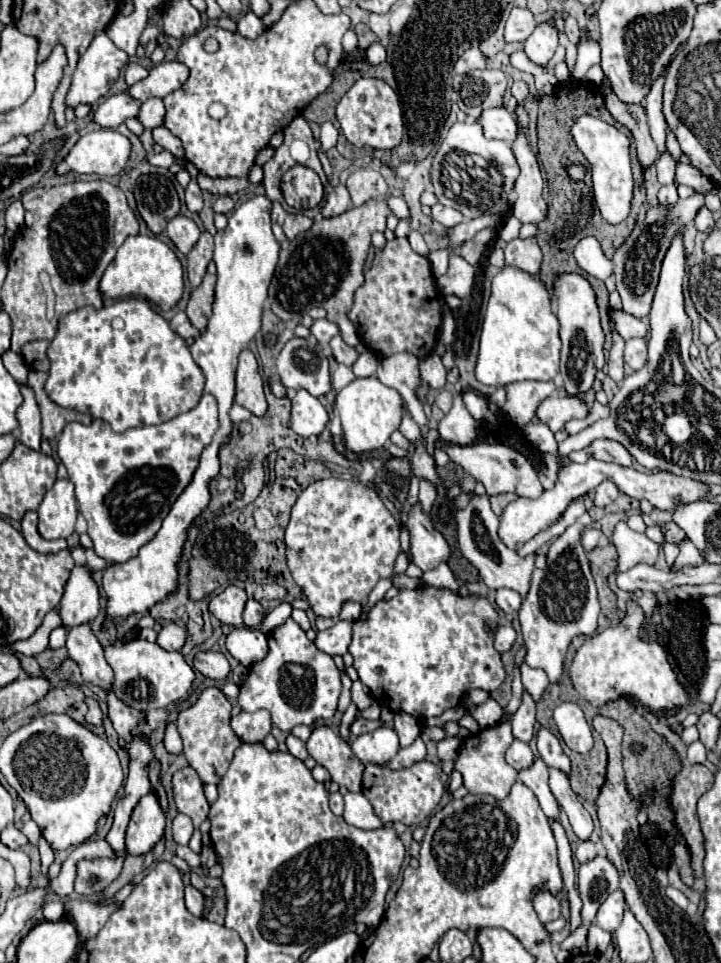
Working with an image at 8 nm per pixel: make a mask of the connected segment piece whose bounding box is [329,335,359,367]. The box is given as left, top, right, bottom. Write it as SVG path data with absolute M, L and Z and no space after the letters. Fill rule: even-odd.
M335 335L331 341L329 341L329 347L331 347L331 353L333 353L333 357L337 359L337 363L343 363L343 365L347 365L347 367L351 367L353 365L353 361L357 359L357 351L353 349L353 347L349 347L339 335Z

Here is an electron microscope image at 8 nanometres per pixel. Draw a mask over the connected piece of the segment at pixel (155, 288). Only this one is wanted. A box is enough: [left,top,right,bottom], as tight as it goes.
[99,235,183,311]

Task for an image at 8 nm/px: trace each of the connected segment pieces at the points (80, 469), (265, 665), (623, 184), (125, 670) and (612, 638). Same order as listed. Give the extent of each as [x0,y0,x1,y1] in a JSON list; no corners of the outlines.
[[57,395,217,563],[237,619,341,733],[571,115,634,225],[105,639,193,711],[571,603,689,711]]

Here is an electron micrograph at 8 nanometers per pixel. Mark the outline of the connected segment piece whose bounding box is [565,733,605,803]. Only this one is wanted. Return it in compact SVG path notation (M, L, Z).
M595 733L595 747L587 755L577 755L569 747L565 747L565 753L571 759L571 789L587 803L593 803L605 777L605 747L601 739Z

